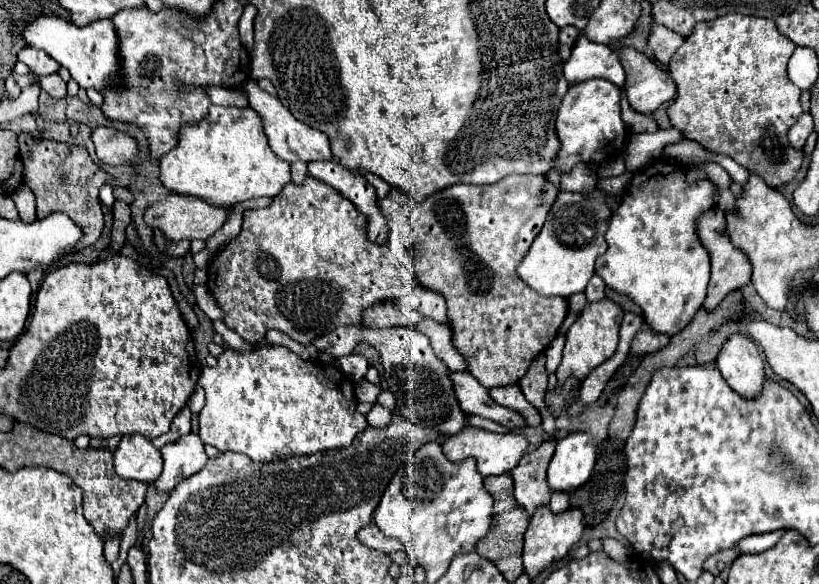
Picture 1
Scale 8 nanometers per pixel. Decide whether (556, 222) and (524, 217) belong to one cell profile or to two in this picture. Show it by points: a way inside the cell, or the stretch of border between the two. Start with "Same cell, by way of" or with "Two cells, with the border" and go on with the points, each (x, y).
Two cells, with the border (554, 202), (545, 224), (542, 226), (542, 230), (540, 230), (535, 239)

